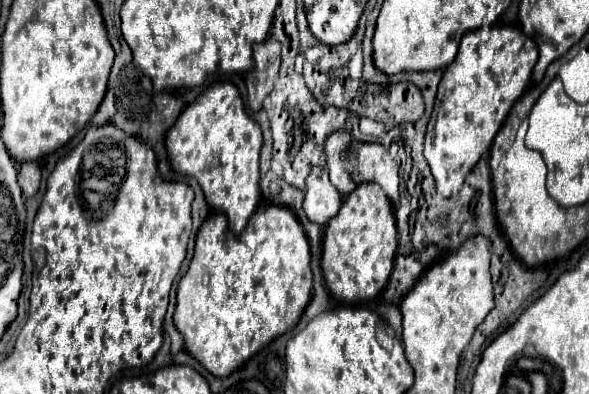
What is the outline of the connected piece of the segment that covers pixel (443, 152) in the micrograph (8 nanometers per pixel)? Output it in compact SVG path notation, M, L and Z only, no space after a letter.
M503 17L499 23L487 25L487 29L473 29L463 35L455 61L439 81L433 115L425 133L425 159L439 195L457 195L475 163L489 151L509 109L529 85L537 57L535 43L519 33L519 25L503 21Z

